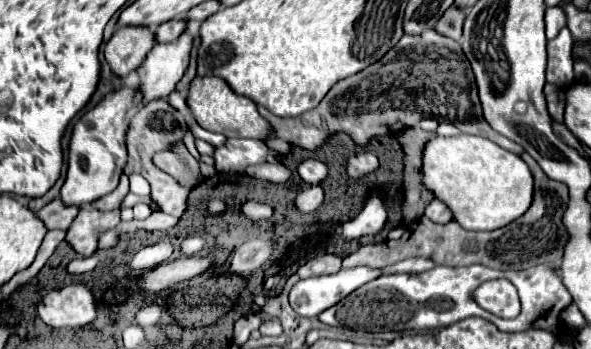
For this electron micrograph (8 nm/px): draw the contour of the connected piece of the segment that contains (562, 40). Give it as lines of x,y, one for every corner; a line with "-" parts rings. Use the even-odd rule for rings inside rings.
565,26
555,40
547,44
549,52
549,64
547,64
547,82
555,84
559,88
567,88
573,84
573,58
571,58
571,48
573,48
573,36
569,28

